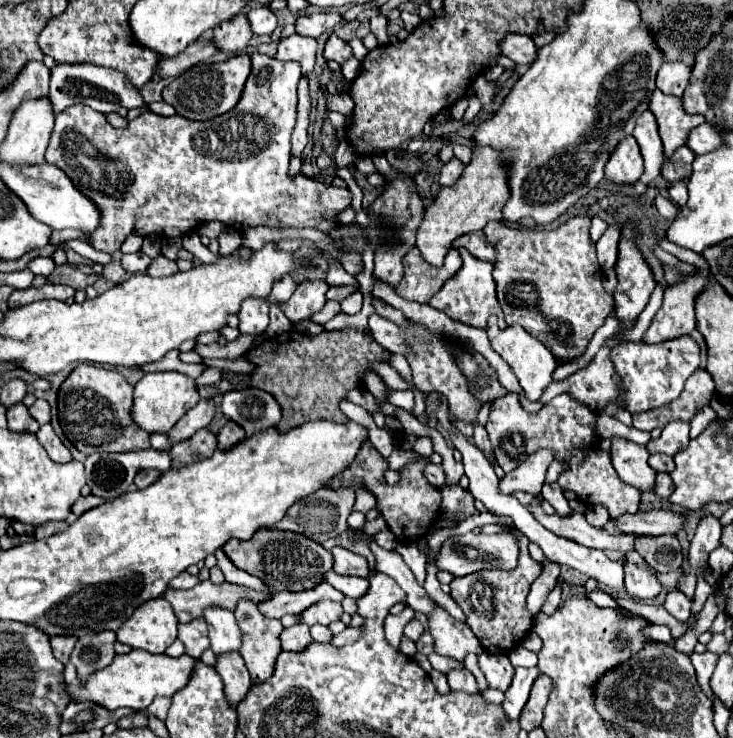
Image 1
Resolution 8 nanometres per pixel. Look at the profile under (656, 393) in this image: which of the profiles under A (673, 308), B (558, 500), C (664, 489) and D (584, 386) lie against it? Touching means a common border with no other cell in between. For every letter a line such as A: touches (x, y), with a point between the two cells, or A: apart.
A: touches (664, 340)
B: apart
C: apart
D: touches (616, 376)

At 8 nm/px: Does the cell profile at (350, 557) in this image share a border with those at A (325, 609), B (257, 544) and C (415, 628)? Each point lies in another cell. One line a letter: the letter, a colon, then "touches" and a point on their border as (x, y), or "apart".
A: apart
B: touches (333, 559)
C: apart

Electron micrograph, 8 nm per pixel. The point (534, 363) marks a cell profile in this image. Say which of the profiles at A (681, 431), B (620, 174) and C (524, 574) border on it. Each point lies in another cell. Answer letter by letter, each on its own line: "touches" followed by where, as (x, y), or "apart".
A: apart
B: apart
C: apart

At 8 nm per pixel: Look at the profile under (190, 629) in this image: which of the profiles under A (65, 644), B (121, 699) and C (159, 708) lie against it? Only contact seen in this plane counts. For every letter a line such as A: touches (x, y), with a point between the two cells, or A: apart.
A: apart
B: touches (191, 656)
C: apart

